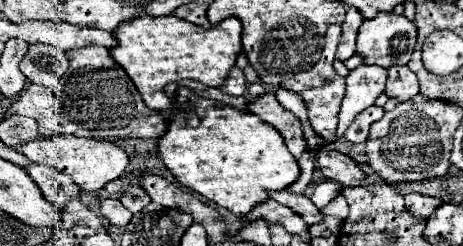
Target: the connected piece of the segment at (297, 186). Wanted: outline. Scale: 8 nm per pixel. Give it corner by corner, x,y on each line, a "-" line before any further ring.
304,151
304,155
298,159
300,176
296,183
292,183
287,189
292,193
303,194
312,180
314,171
314,151

